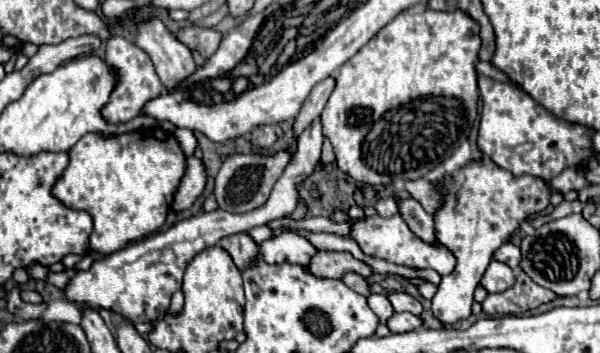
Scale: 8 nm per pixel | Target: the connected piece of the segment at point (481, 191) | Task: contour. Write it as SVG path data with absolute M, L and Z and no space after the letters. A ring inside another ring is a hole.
M492 161L468 163L462 167L446 187L446 203L434 215L438 241L446 245L456 257L456 267L450 275L442 277L438 293L432 297L432 313L444 325L454 325L470 317L472 293L478 287L492 253L518 229L518 225L536 211L548 207L550 191L542 179L524 175L512 177L508 171L496 167Z

